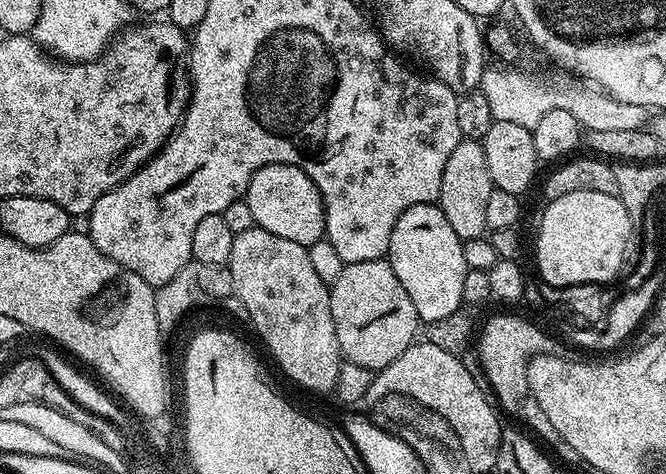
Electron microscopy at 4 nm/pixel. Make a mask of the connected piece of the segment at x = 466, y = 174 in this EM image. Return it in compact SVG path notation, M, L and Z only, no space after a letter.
M461 139L460 144L454 146L454 154L450 154L450 159L446 162L438 201L438 207L442 210L442 214L446 214L446 222L450 222L454 234L458 234L460 240L479 240L488 232L486 206L492 189L490 170L486 170L486 154L483 143L479 139Z

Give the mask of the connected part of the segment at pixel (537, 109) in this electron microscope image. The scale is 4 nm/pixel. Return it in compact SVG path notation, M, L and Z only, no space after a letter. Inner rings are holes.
M516 66L485 67L484 76L480 79L480 88L484 92L484 100L488 103L489 117L502 122L514 122L517 126L532 129L538 126L542 114L549 110L566 110L578 118L581 129L588 132L602 130L638 130L649 123L649 109L634 106L634 102L618 102L614 97L599 90L574 88L564 84L547 84L528 72L519 72Z

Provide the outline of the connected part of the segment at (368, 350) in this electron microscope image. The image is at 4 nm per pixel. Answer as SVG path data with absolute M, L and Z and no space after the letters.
M387 259L345 264L341 276L330 285L329 296L341 356L347 363L366 366L374 374L409 348L417 339L416 331L422 328L410 294L398 282L398 274Z

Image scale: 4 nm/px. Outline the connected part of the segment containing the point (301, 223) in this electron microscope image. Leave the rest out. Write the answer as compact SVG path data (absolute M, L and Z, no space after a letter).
M293 164L262 166L250 178L247 202L254 213L254 225L281 238L305 246L325 239L324 199L314 182L301 168Z

